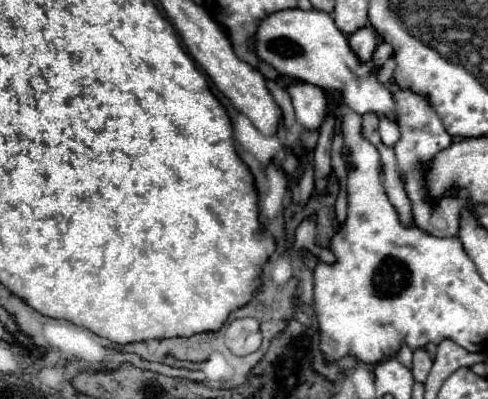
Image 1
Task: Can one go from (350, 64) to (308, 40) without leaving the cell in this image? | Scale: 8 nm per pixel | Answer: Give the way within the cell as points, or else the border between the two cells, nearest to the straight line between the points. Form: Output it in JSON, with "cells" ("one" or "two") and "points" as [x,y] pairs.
{"cells":"one","points":[[339,41]]}

